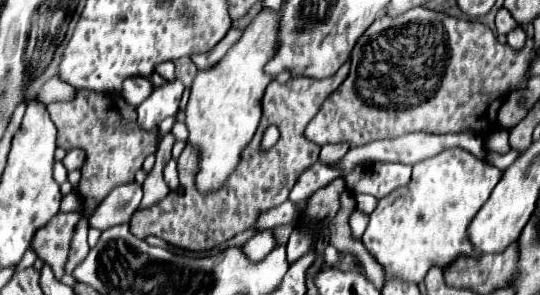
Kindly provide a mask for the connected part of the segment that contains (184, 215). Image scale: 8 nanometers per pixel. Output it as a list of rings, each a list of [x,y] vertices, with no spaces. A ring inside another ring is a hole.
[[[349,62],[343,64],[335,76],[323,80],[305,76],[293,78],[287,84],[279,84],[273,80],[263,96],[261,124],[249,146],[243,150],[241,162],[237,170],[229,176],[229,182],[221,190],[201,196],[195,188],[197,154],[191,146],[187,146],[177,160],[181,186],[177,190],[171,190],[169,196],[157,202],[155,206],[137,210],[129,223],[131,232],[138,238],[153,234],[177,248],[203,252],[231,240],[235,234],[243,230],[249,230],[257,222],[259,214],[277,204],[283,204],[289,198],[289,190],[293,188],[293,182],[297,182],[299,174],[317,162],[321,146],[317,146],[315,142],[307,142],[305,128],[311,122],[311,118],[319,112],[323,100],[345,80],[347,74]],[[271,124],[275,124],[281,130],[281,138],[273,148],[261,150],[261,138],[267,126]]]

